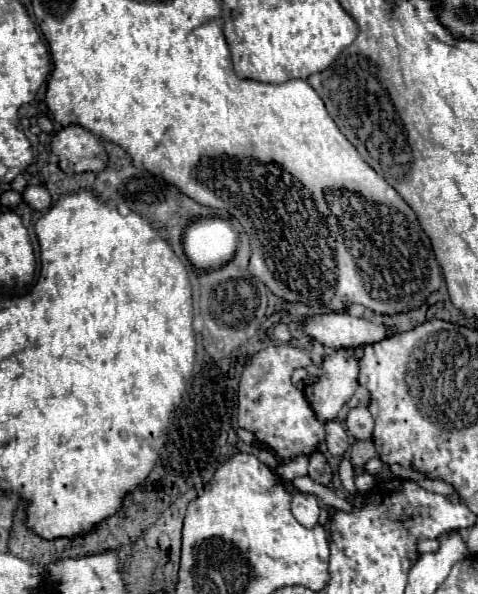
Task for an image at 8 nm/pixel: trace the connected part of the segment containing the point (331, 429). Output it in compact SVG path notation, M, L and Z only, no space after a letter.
M327 421L325 423L325 443L327 443L327 449L331 455L343 457L349 451L351 439L347 435L347 429L341 423Z

